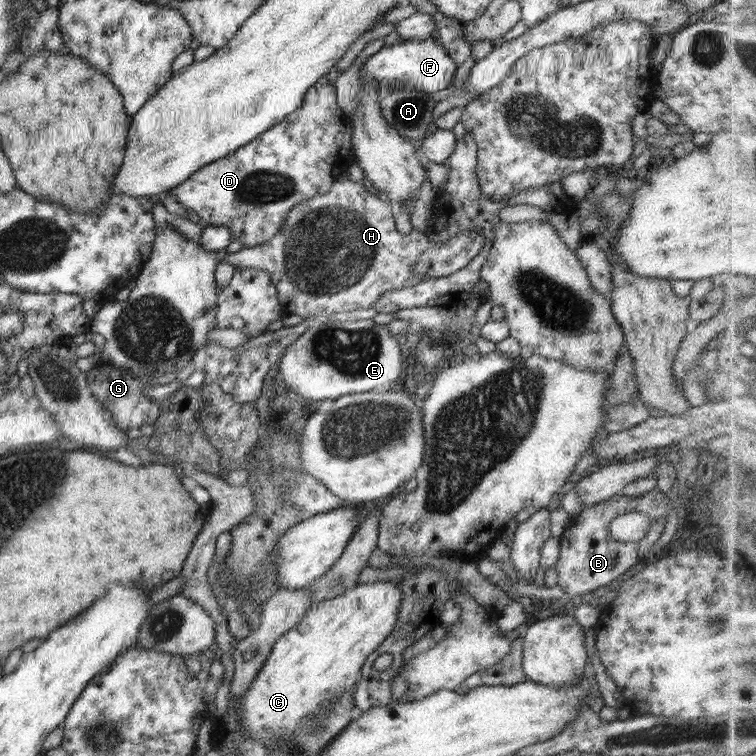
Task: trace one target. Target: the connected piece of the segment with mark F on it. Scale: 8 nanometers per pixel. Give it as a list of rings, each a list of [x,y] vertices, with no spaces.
[[[433,38],[428,40],[399,40],[394,46],[385,46],[370,56],[360,70],[359,76],[365,80],[375,80],[378,86],[390,88],[392,85],[402,85],[402,87],[415,90],[435,93],[438,90],[448,88],[454,82],[454,77],[458,65],[452,61],[448,53],[439,41]]]

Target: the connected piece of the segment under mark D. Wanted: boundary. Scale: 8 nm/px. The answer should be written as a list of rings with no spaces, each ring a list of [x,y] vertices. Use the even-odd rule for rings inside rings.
[[[327,75],[305,93],[301,107],[285,116],[279,124],[223,159],[204,165],[168,193],[174,195],[186,210],[194,210],[208,225],[226,227],[244,247],[268,242],[281,230],[291,208],[328,192],[336,179],[355,162],[350,118],[338,107],[335,86]]]

